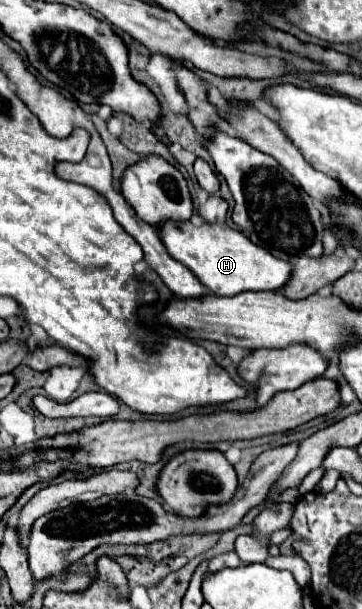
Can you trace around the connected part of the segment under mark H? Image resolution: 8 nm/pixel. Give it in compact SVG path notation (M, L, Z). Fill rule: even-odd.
M167 223L159 229L159 235L169 251L169 255L191 269L199 281L211 289L213 295L233 297L243 291L277 291L287 285L293 273L293 263L273 257L263 247L251 243L251 239L231 227L201 223Z

